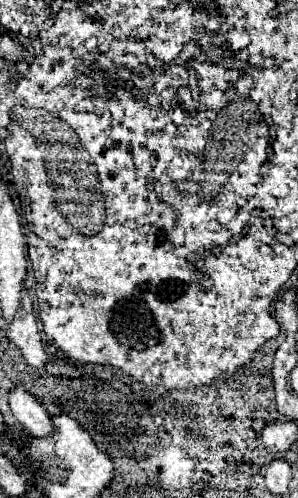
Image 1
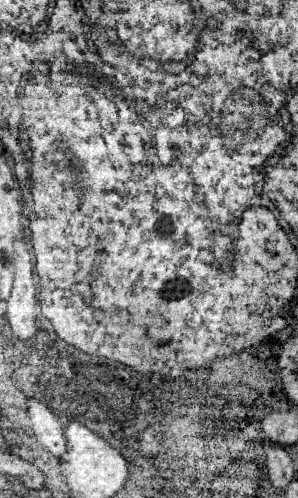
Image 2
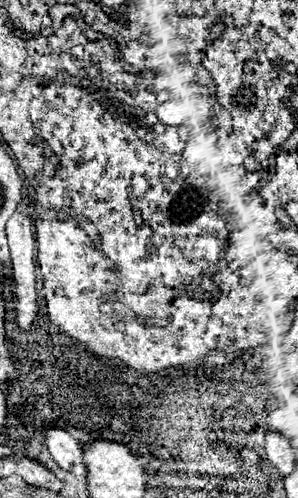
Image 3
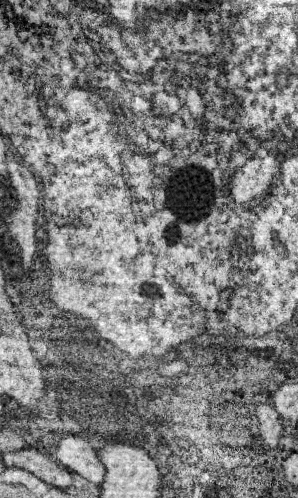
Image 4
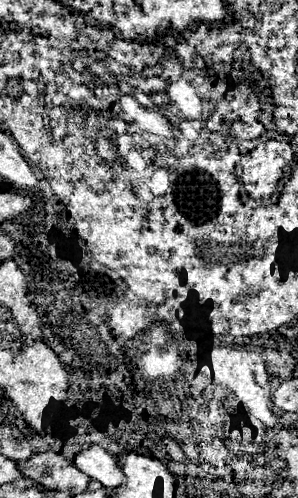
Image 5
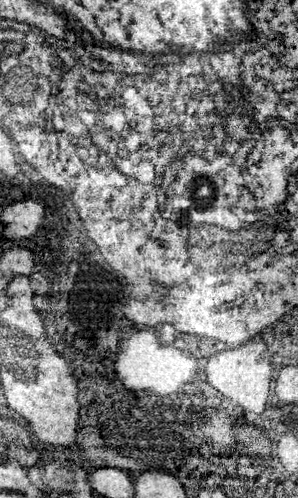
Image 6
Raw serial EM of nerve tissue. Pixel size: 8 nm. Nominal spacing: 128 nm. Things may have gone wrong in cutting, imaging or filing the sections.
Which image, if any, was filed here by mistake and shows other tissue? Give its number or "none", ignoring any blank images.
none

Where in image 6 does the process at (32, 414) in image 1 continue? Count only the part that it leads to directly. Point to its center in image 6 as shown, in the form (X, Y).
(110, 482)

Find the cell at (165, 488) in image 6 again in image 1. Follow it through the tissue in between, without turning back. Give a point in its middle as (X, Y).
(71, 468)

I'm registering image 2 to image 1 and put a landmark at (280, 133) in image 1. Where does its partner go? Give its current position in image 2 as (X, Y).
(280, 133)

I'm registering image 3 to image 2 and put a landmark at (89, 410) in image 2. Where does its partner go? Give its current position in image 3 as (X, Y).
(92, 417)

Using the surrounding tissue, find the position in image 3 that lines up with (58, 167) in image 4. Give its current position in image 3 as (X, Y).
(61, 174)

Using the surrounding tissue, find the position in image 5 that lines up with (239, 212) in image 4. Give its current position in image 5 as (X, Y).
(241, 212)

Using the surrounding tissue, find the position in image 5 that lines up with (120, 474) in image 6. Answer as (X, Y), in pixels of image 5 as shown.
(126, 468)

